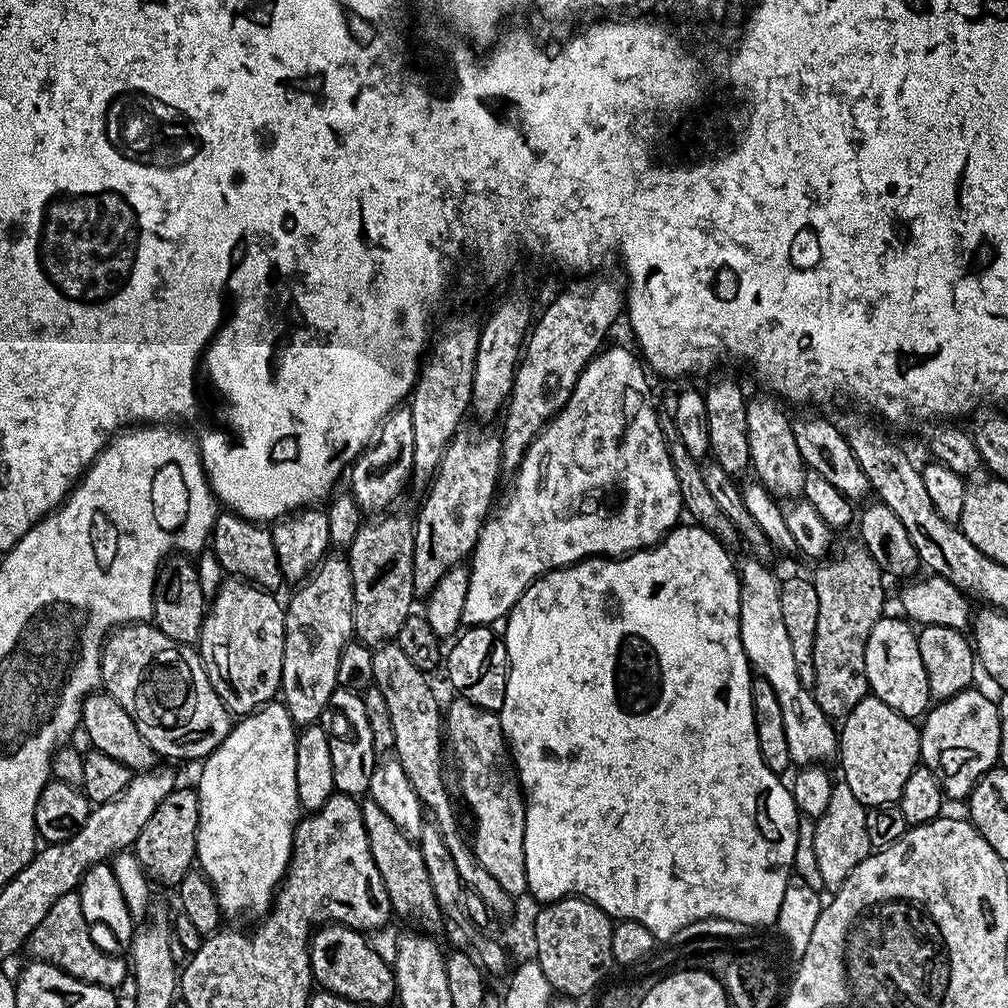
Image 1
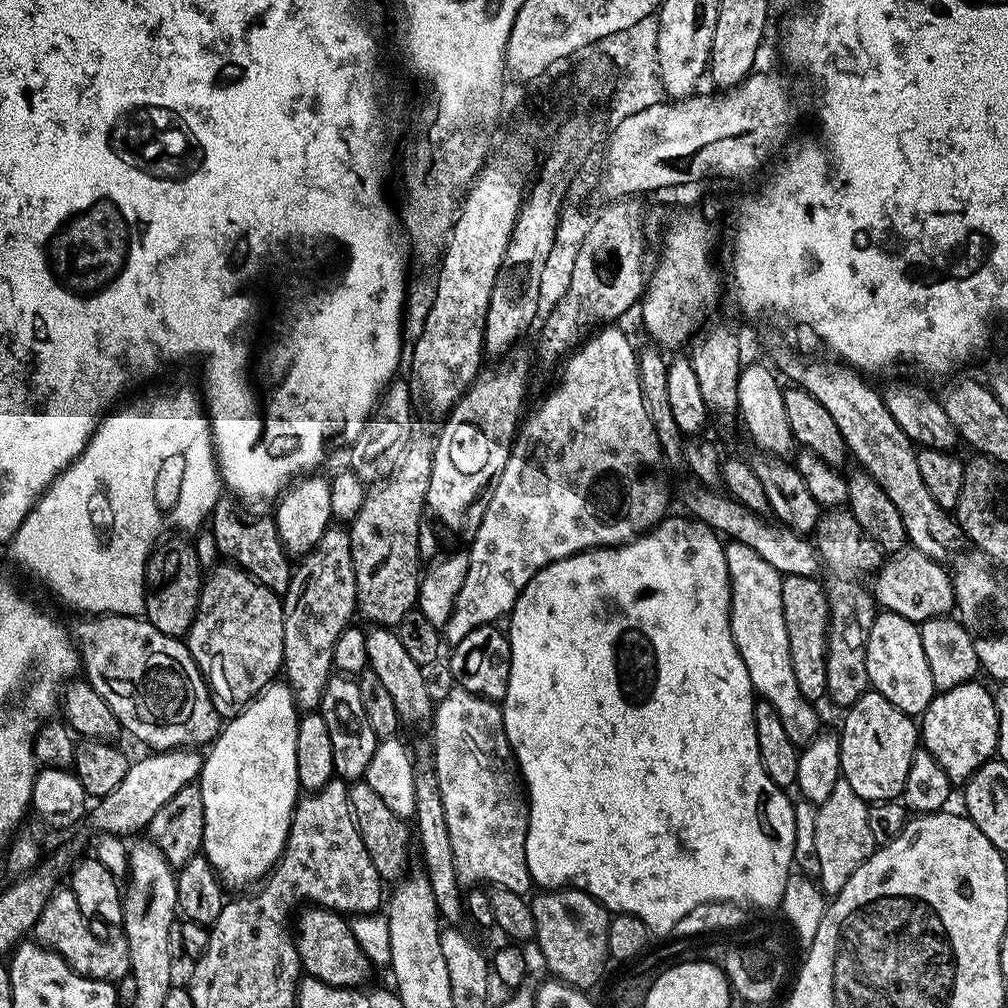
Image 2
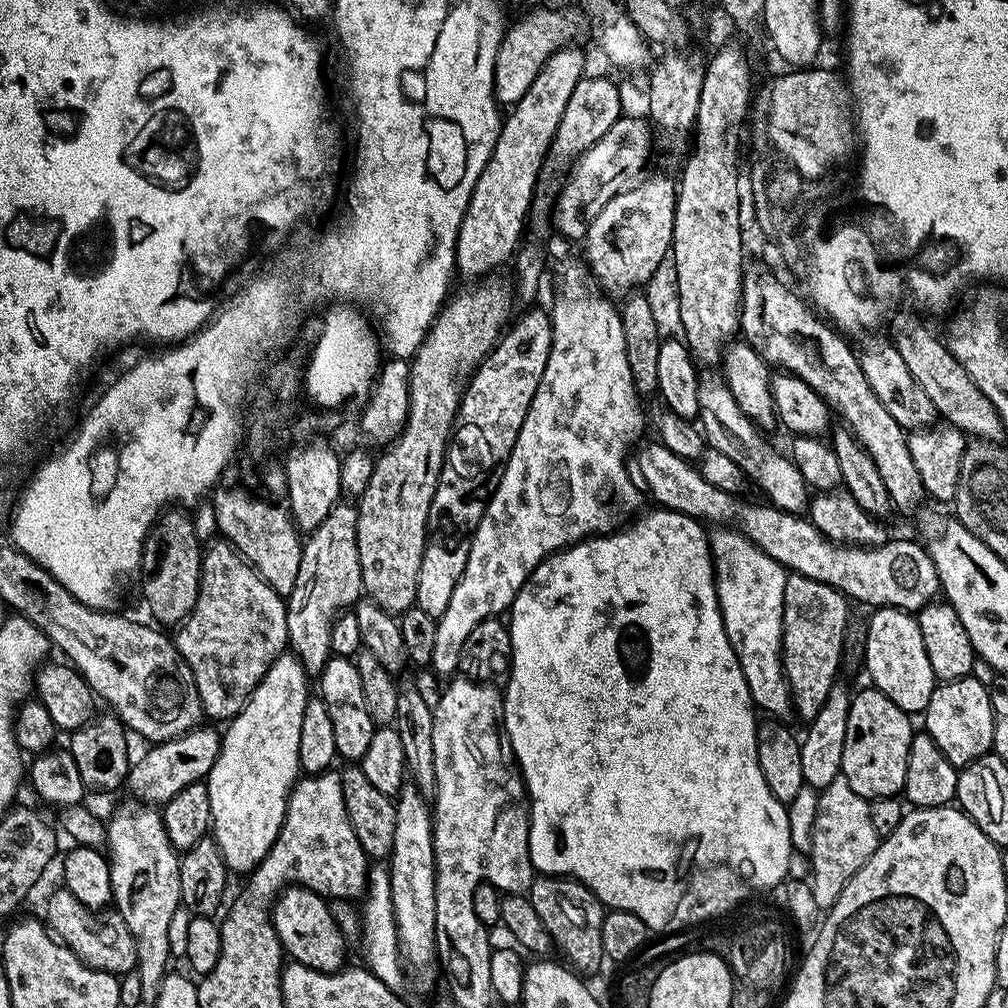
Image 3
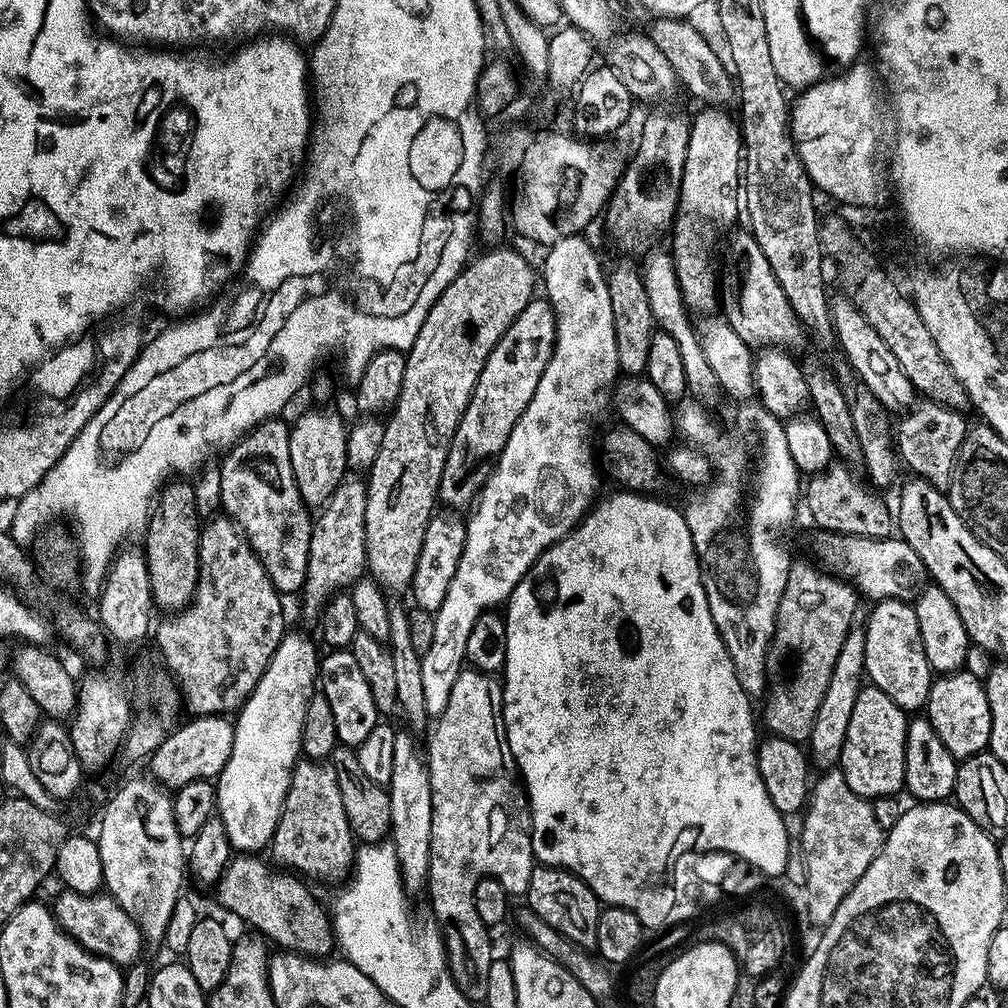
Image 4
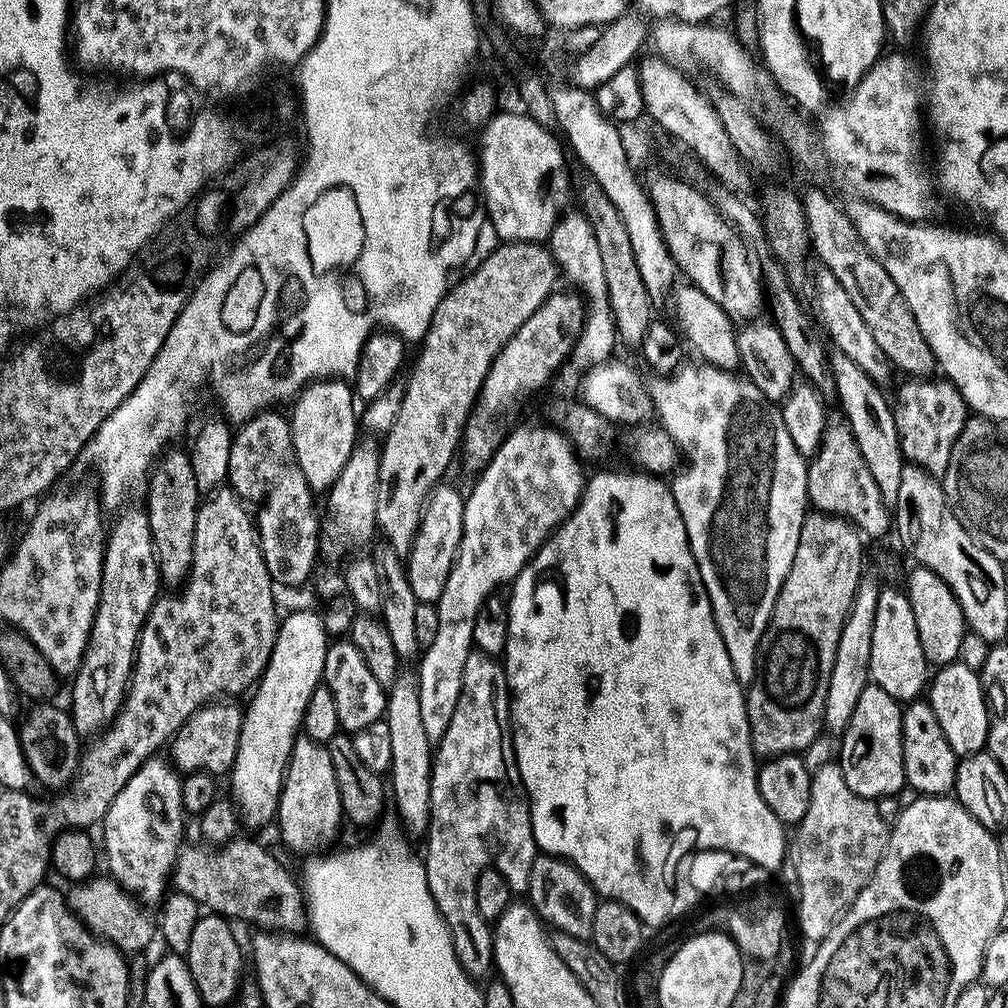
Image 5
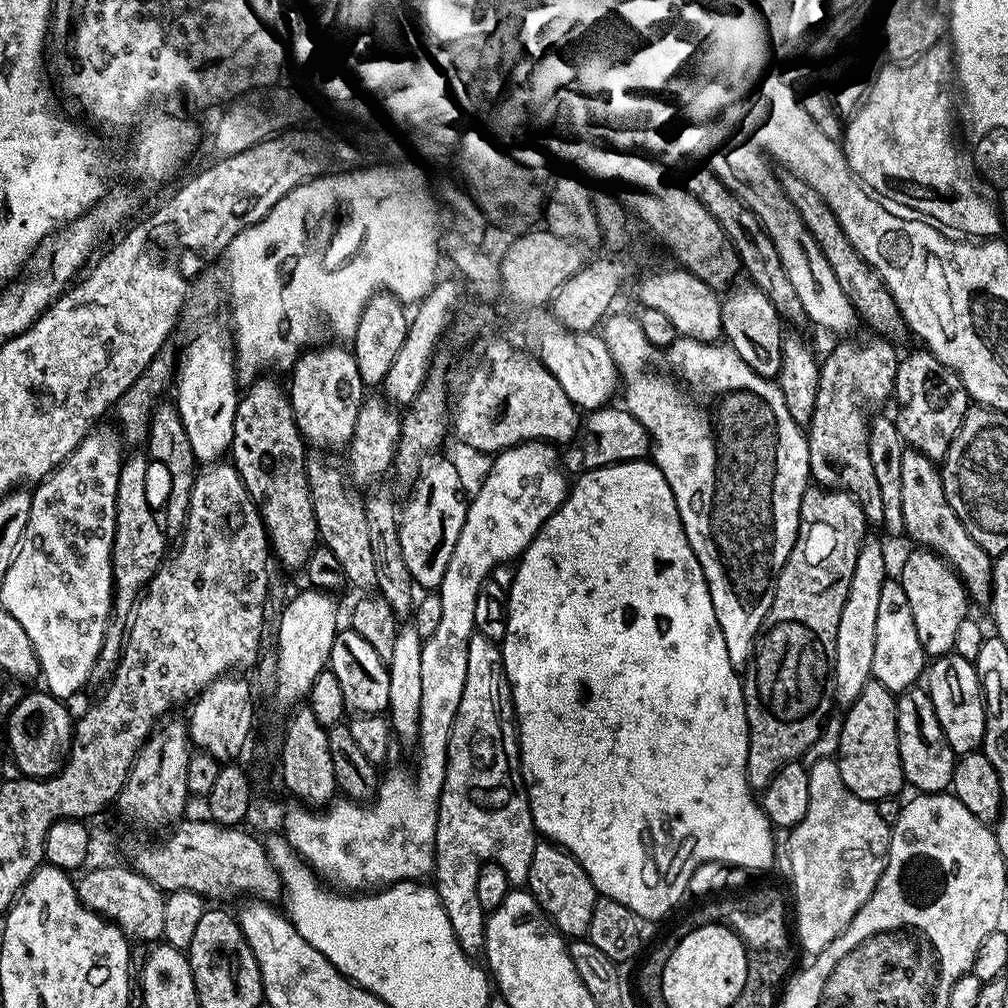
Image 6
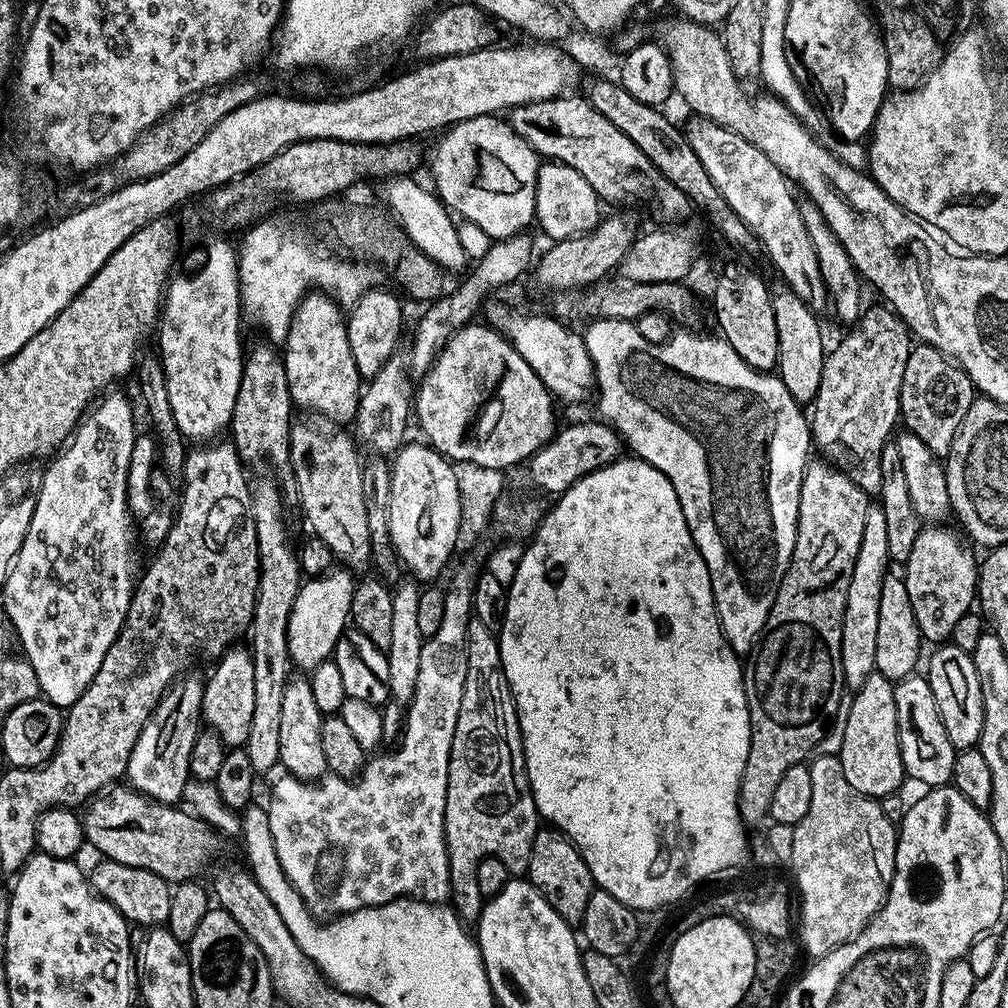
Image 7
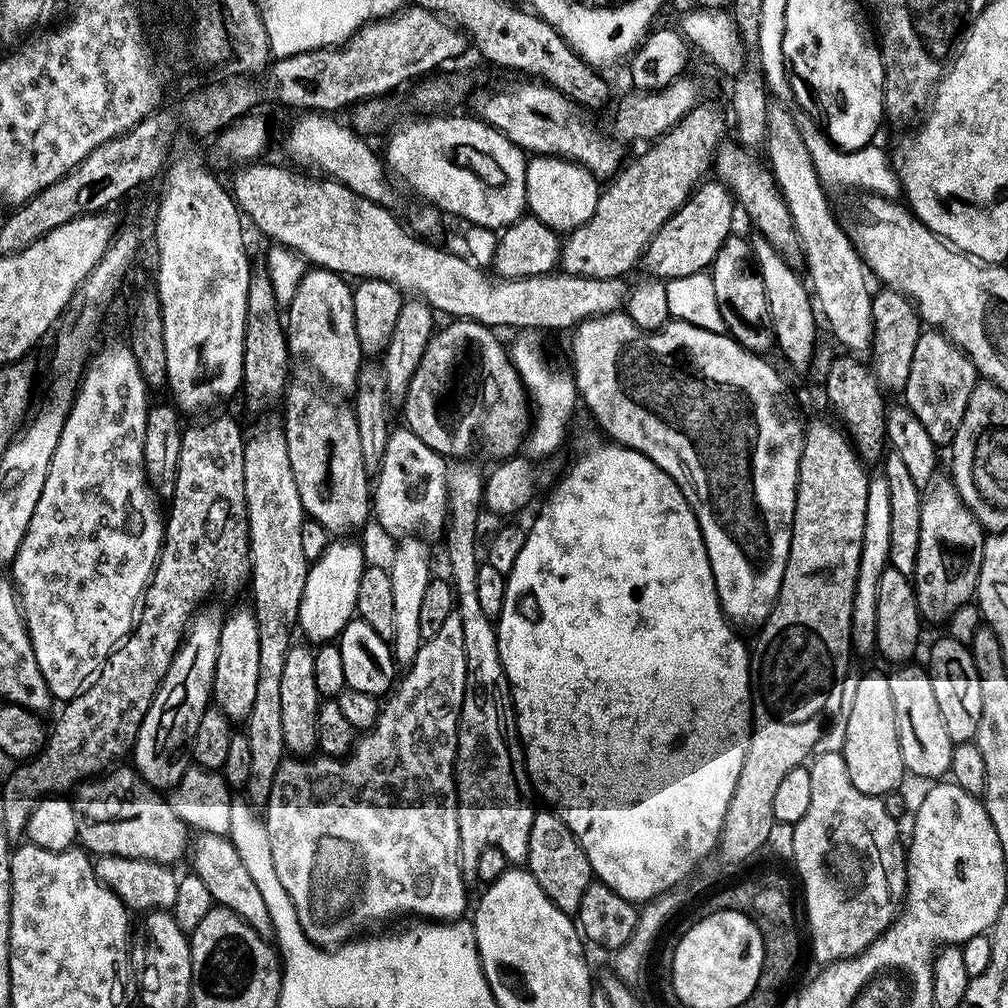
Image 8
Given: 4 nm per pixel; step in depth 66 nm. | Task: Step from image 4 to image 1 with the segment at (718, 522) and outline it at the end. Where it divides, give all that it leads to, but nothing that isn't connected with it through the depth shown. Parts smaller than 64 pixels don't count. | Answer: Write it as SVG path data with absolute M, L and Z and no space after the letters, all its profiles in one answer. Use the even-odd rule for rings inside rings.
M749 558L739 565L740 573L740 637L748 663L756 676L770 682L774 695L778 698L782 719L786 726L786 742L790 746L793 765L815 765L828 762L838 752L838 728L818 706L812 697L812 689L802 686L798 678L798 666L794 663L794 649L786 634L786 622L782 622L782 602L780 601L781 581L767 567L767 563Z

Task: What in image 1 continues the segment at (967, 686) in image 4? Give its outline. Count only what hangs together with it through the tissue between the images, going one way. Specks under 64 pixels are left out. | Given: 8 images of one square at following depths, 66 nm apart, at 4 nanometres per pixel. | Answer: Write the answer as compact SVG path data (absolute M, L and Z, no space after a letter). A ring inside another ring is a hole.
M975 687L937 703L923 717L920 728L920 758L923 767L938 778L949 801L967 801L974 786L1000 758L1000 710L995 699Z

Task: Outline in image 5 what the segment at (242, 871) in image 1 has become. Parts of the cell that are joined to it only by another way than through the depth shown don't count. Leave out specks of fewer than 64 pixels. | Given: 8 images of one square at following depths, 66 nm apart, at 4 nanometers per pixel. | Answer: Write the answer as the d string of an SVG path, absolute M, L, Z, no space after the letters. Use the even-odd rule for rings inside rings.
M315 611L292 612L279 621L270 662L251 693L248 708L246 704L243 709L238 754L230 773L230 796L245 829L260 828L271 820L273 823L277 815L290 750L301 731L306 702L310 702L310 694L321 687L329 643L330 637L324 632L321 617Z

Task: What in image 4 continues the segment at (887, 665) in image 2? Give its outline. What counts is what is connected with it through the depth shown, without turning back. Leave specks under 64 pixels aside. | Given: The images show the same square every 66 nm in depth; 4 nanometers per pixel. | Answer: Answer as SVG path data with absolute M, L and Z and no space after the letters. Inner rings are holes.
M894 599L875 601L871 607L868 624L863 625L867 679L883 690L905 713L915 713L927 705L934 679L933 670L926 662L916 609L907 600Z

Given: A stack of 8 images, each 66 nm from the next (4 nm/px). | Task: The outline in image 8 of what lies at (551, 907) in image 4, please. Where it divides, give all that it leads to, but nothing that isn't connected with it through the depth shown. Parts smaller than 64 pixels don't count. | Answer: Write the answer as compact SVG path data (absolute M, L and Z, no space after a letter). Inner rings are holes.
M537 811L534 822L530 826L530 850L526 871L542 886L544 893L551 898L558 910L574 914L578 906L582 906L582 894L586 894L586 886L594 882L592 867L586 858L586 850L574 838L570 826L562 822L556 811Z

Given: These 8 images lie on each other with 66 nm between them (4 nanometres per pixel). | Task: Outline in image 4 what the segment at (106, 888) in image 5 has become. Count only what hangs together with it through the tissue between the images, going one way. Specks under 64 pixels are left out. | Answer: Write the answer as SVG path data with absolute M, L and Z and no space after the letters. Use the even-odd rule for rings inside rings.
M67 890L61 891L56 904L51 905L52 914L60 927L69 932L88 952L106 958L111 964L127 966L141 959L140 944L142 937L134 918L118 906L118 902L107 894L78 894Z

